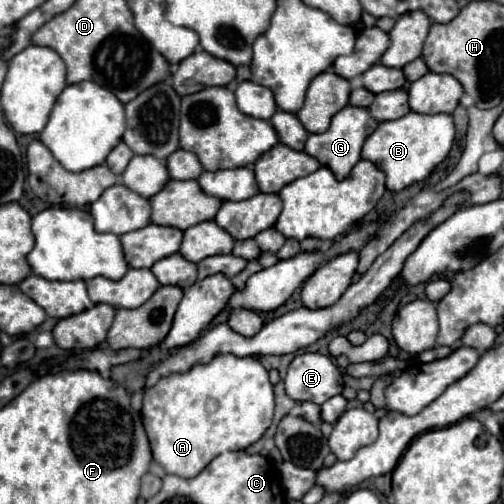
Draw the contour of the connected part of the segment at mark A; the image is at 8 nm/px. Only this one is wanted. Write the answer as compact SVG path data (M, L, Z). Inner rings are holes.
M217 355L207 365L195 365L187 373L175 373L159 379L157 385L143 389L143 425L151 443L155 461L171 475L195 477L207 463L223 451L239 451L263 437L273 419L273 385L267 369L255 357Z

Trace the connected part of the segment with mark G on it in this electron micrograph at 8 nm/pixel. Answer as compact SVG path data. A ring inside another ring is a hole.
M347 105L343 107L333 119L331 119L331 125L325 133L319 133L319 135L309 135L307 143L305 143L305 153L315 157L321 165L329 167L335 175L335 179L345 179L351 171L351 167L361 159L361 147L363 147L363 141L367 139L367 135L371 135L371 131L375 131L379 123L369 115L367 109L363 107L353 107L353 105Z

